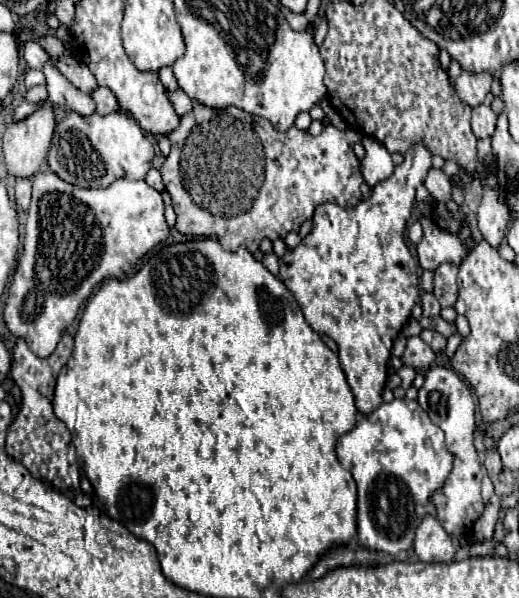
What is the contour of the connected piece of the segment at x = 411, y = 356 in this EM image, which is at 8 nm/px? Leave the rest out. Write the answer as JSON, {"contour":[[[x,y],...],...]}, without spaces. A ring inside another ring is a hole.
{"contour":[[[408,337],[408,345],[402,355],[404,365],[414,367],[416,371],[428,371],[434,359],[434,351],[420,337]]]}

